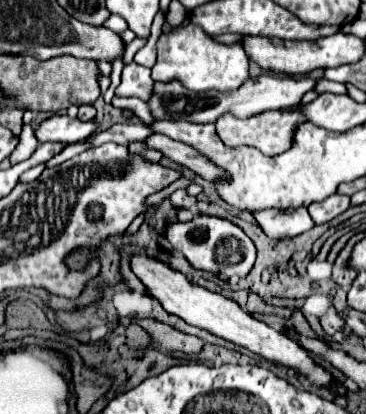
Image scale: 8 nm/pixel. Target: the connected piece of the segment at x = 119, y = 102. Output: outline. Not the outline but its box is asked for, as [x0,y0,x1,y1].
[112,96,154,126]

